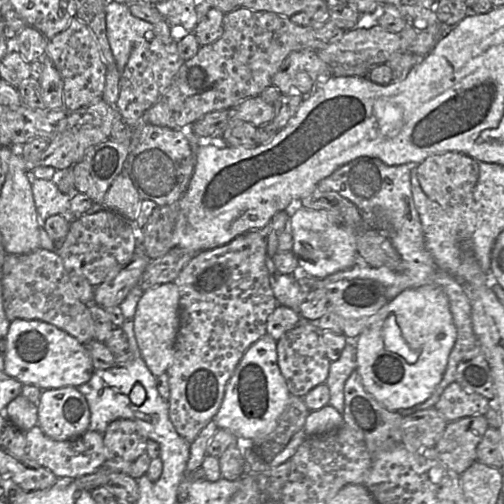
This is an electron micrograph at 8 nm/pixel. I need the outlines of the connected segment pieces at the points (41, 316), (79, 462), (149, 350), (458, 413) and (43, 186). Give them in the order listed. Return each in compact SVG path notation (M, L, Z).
M39 248L24 255L7 254L1 269L3 307L9 321L40 320L65 331L82 344L94 339L90 307L78 298L57 253Z
M35 425L25 432L27 454L39 465L50 470L58 479L62 477L78 478L95 472L107 460L107 450L103 434L87 430L82 435L65 441L48 437Z
M166 283L145 291L138 302L134 332L146 366L158 377L173 361L174 343L179 329L179 291L174 283Z
M454 381L445 388L432 408L438 410L447 422L454 422L473 415L485 416L490 408L490 401L482 395L465 390Z
M56 170L53 180L35 179L32 192L40 220L47 220L53 215L68 215L72 197L60 191L56 179L61 170Z

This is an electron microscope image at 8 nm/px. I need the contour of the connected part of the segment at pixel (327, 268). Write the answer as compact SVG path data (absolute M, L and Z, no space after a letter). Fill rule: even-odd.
M300 207L290 218L293 237L292 252L299 267L315 278L325 278L335 272L348 269L357 262L357 245L354 233L338 223L330 212Z

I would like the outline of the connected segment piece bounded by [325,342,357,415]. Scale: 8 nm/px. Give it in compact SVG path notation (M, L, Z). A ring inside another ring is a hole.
M356 342L347 343L339 359L331 362L325 382L330 391L329 405L341 415L344 413L344 386L351 373L356 369Z

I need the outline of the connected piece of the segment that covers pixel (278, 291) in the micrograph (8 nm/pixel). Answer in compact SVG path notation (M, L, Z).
M269 256L266 257L266 265L272 292L278 305L298 311L312 289L303 287L293 275L280 274Z

